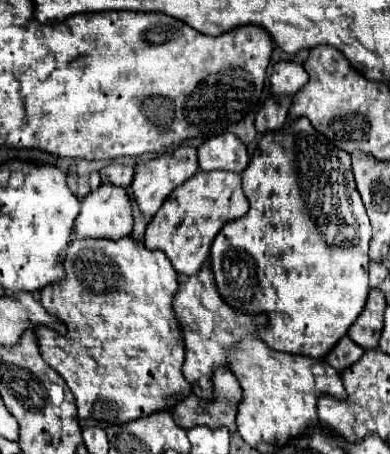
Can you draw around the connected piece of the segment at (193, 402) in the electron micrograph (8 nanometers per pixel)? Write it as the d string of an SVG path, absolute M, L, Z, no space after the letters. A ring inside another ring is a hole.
M217 368L215 376L215 400L205 402L201 398L187 396L173 408L171 416L181 424L181 428L193 428L193 426L209 426L209 428L227 428L229 432L235 432L235 416L237 416L237 406L243 400L241 386L237 378L233 376L231 370L227 368Z

